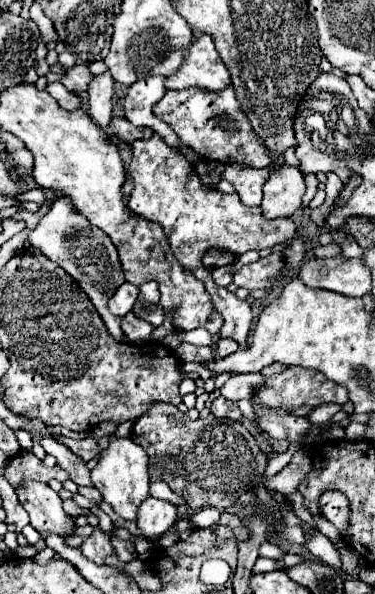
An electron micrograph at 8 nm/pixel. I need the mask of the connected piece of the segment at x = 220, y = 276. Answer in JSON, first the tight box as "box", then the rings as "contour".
{"box":[211,267,233,287],"contour":[[[215,267],[211,273],[213,273],[213,279],[215,279],[215,283],[219,287],[227,287],[231,283],[231,279],[233,279],[231,267]]]}

